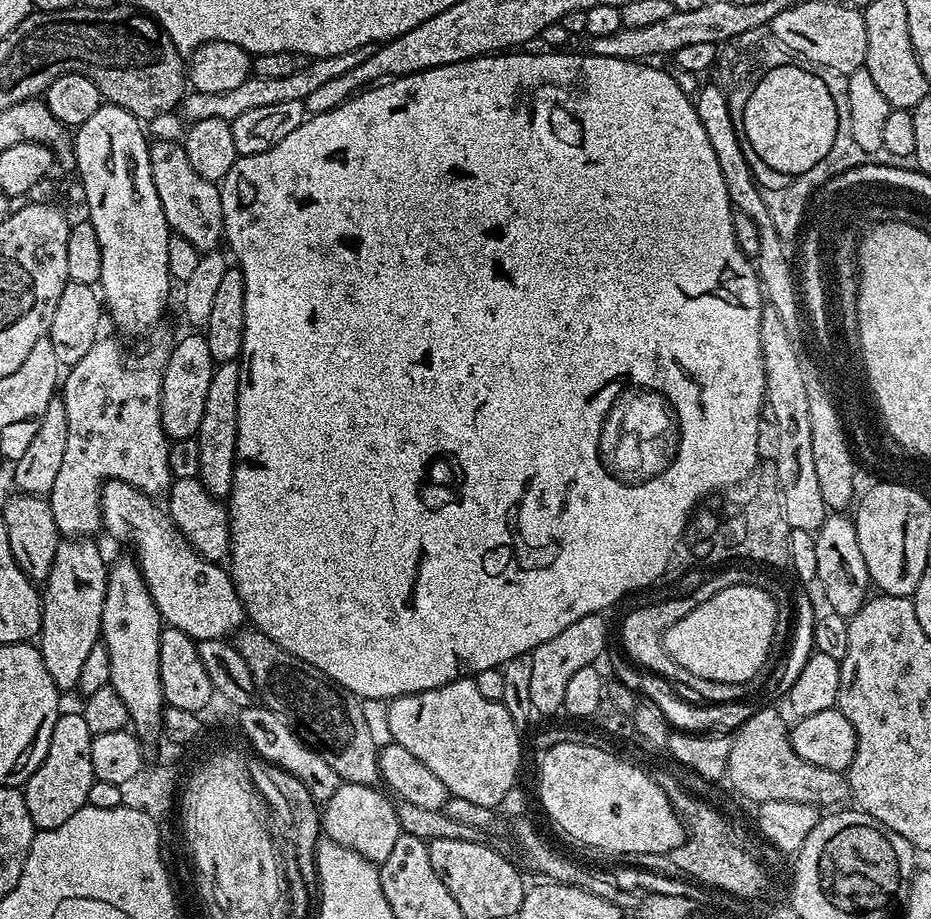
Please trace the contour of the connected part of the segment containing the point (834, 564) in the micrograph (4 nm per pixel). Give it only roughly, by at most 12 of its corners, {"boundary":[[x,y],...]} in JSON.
{"boundary":[[829,514],[814,533],[815,579],[839,616],[869,599],[855,523]]}

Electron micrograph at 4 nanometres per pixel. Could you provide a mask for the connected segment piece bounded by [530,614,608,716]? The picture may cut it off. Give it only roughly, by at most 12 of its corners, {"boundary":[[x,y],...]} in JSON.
{"boundary":[[603,615],[578,618],[530,654],[533,713],[563,709],[566,685],[599,661]]}

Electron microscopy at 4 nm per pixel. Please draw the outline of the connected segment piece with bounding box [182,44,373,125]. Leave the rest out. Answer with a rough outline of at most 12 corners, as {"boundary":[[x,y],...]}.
{"boundary":[[373,45],[309,59],[286,78],[249,76],[226,94],[189,91],[182,116],[238,114],[310,98],[370,58]]}

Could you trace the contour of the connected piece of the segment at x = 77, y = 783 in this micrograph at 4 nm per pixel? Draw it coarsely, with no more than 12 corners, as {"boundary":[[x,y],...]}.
{"boundary":[[79,711],[54,722],[46,758],[22,785],[38,830],[86,807],[96,781]]}

